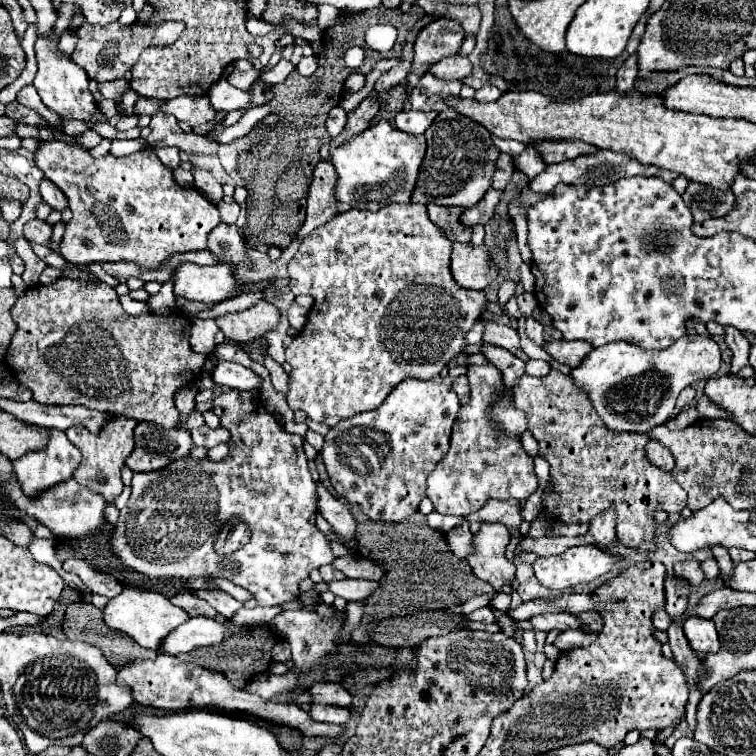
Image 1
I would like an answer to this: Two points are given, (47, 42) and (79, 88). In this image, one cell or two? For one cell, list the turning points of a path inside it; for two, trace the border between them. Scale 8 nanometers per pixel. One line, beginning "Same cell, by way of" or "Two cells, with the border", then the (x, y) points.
Same cell, by way of (64, 66)

